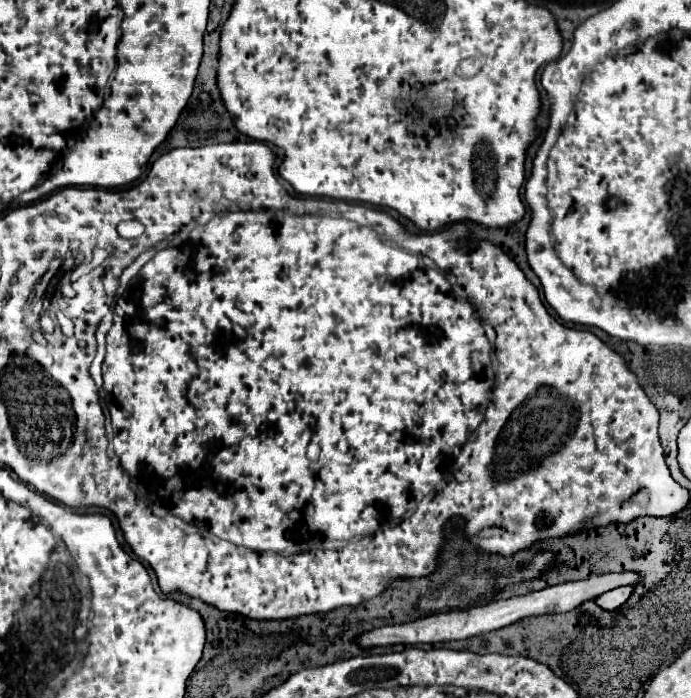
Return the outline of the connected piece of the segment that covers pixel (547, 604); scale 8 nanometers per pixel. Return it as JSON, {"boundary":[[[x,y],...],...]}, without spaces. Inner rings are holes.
{"boundary":[[[623,571],[623,573],[607,573],[607,575],[597,575],[597,577],[589,577],[585,581],[571,581],[571,583],[561,583],[561,585],[553,585],[547,587],[543,591],[533,591],[529,595],[523,597],[511,597],[511,599],[499,599],[499,601],[489,601],[483,605],[475,605],[467,611],[449,611],[449,613],[437,613],[437,615],[429,615],[429,617],[421,617],[403,625],[393,625],[393,627],[379,627],[367,633],[357,635],[353,641],[363,647],[363,649],[371,649],[371,647],[387,647],[387,645],[417,645],[417,643],[445,643],[445,641],[453,641],[453,639],[467,639],[479,633],[487,633],[487,631],[495,631],[501,627],[507,627],[511,623],[517,623],[525,617],[533,617],[533,615],[543,615],[543,613],[565,613],[565,611],[573,611],[577,605],[597,599],[599,595],[623,587],[623,585],[637,585],[643,579],[641,573],[633,573],[633,571]]]}

